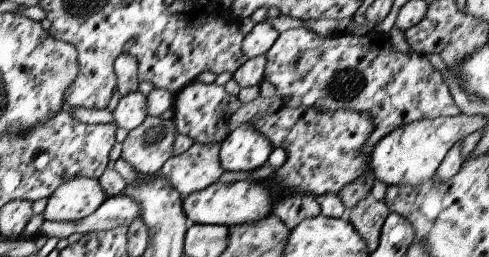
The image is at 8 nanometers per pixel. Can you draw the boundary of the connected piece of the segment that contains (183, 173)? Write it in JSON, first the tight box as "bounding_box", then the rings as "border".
{"bounding_box":[159,142,224,195],"border":[[[194,142],[180,155],[169,157],[159,169],[160,177],[180,195],[190,195],[218,182],[224,172],[220,167],[220,143]]]}

